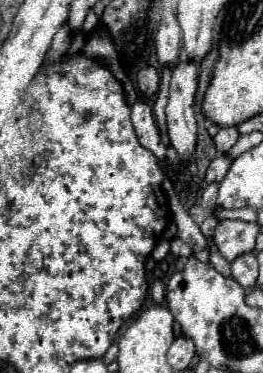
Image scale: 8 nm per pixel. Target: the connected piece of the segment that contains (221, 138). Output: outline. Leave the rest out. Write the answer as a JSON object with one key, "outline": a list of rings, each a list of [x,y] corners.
{"outline":[[[236,126],[220,128],[220,132],[214,136],[214,144],[216,144],[216,148],[218,148],[220,152],[228,152],[228,150],[236,144],[238,136],[240,136],[240,132],[238,132]]]}

